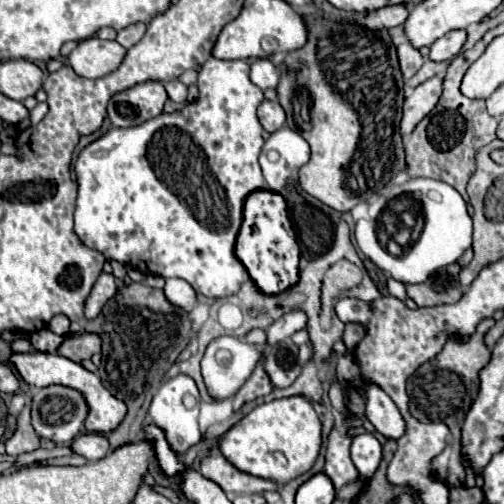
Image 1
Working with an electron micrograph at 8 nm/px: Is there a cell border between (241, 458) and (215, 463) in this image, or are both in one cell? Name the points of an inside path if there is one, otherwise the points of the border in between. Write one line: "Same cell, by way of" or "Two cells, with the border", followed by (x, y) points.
Two cells, with the border (215, 447), (239, 471), (249, 473), (249, 475), (254, 475), (255, 477), (261, 477), (261, 479), (274, 481), (278, 483), (279, 487)

